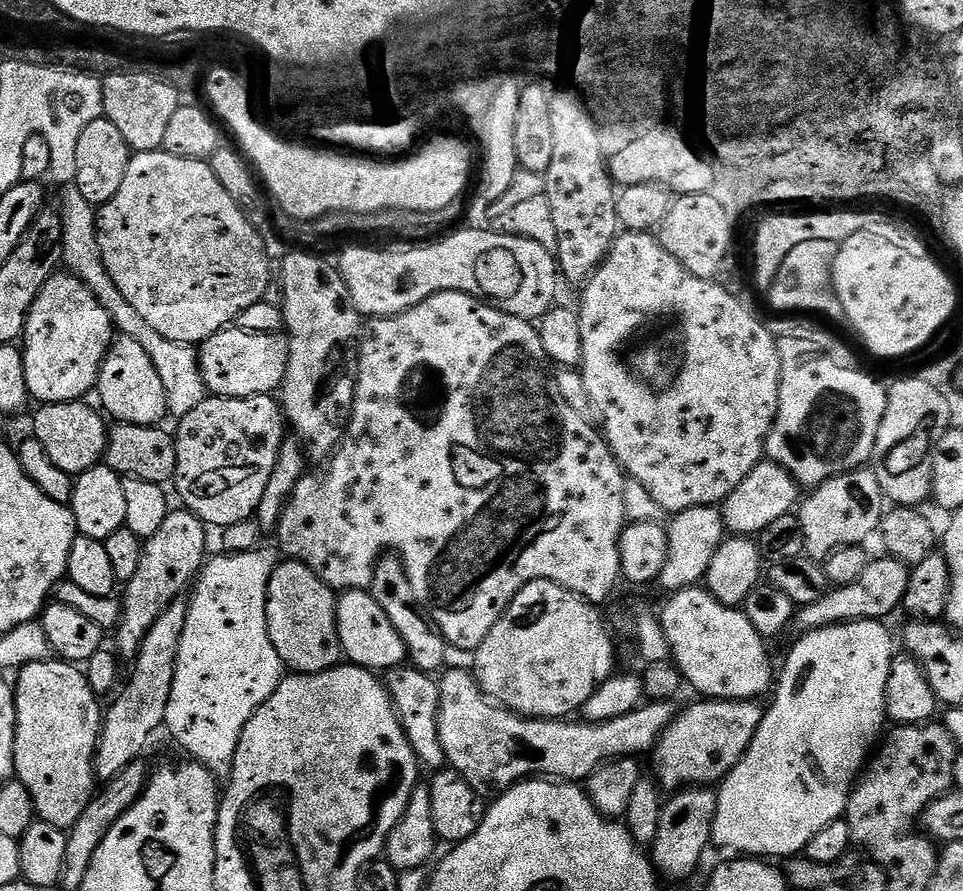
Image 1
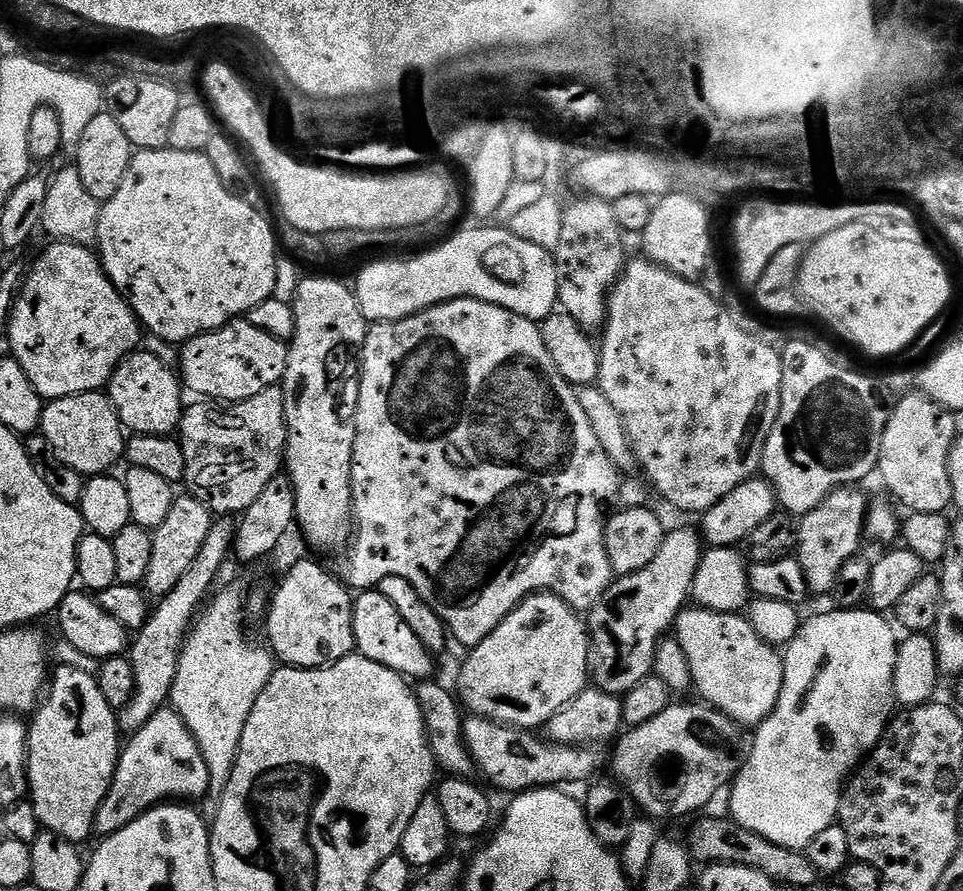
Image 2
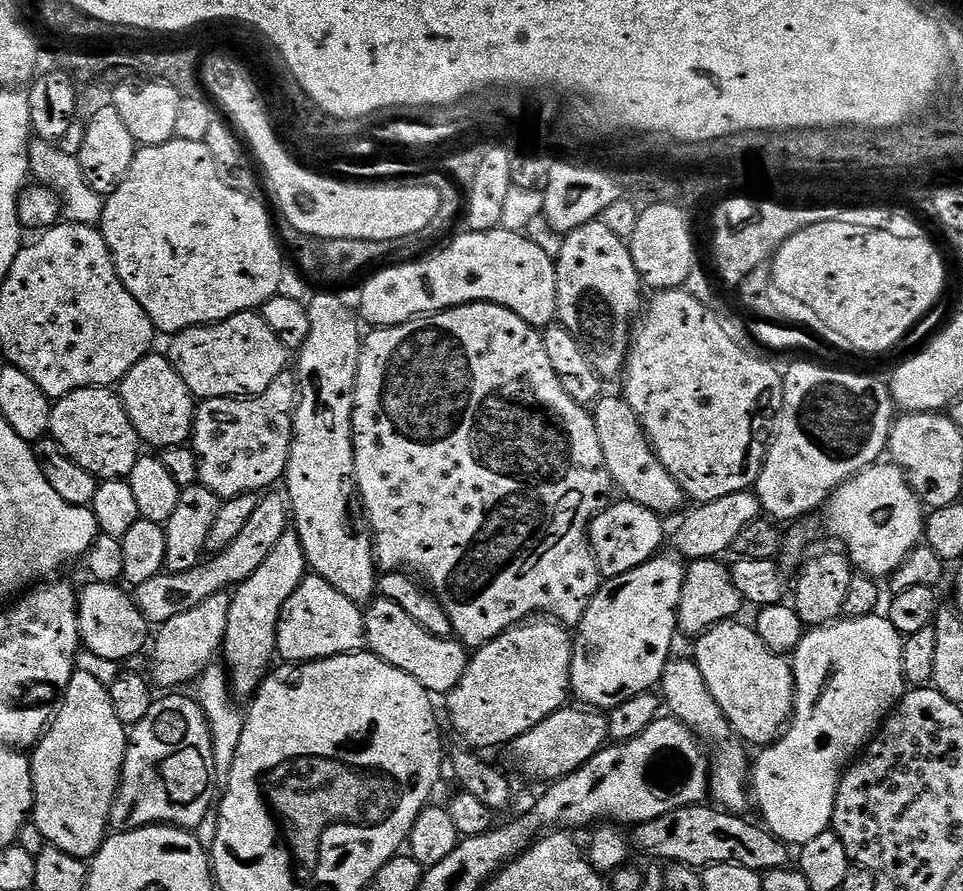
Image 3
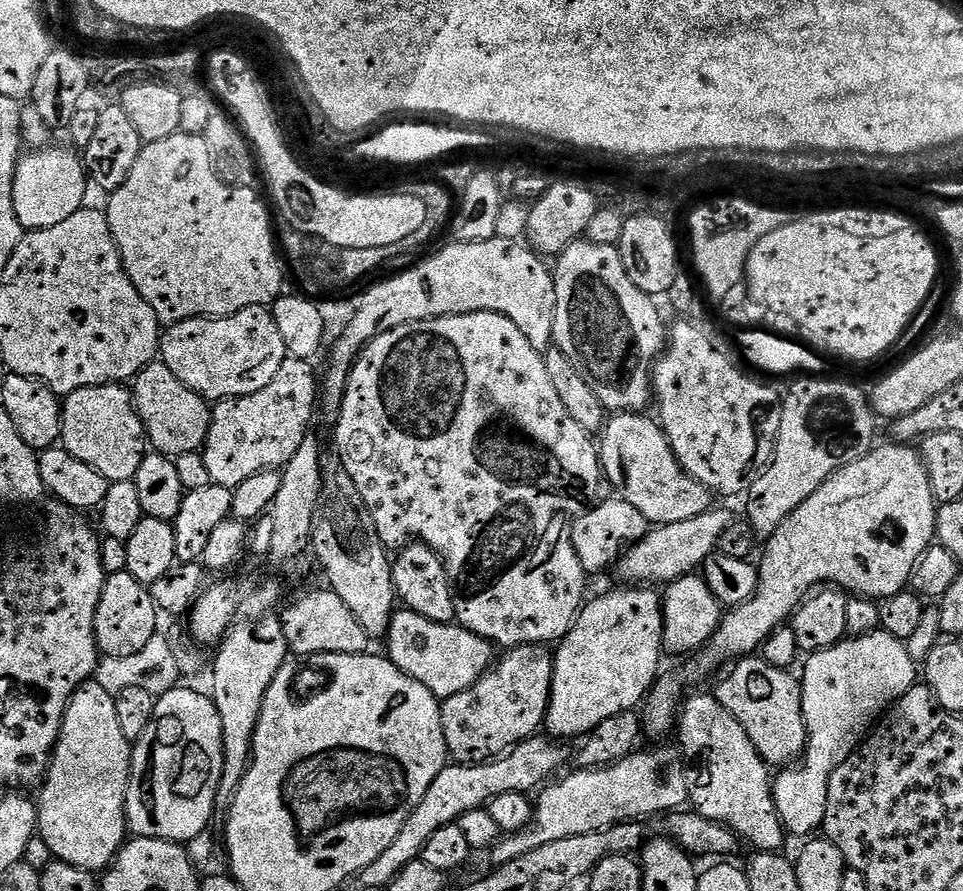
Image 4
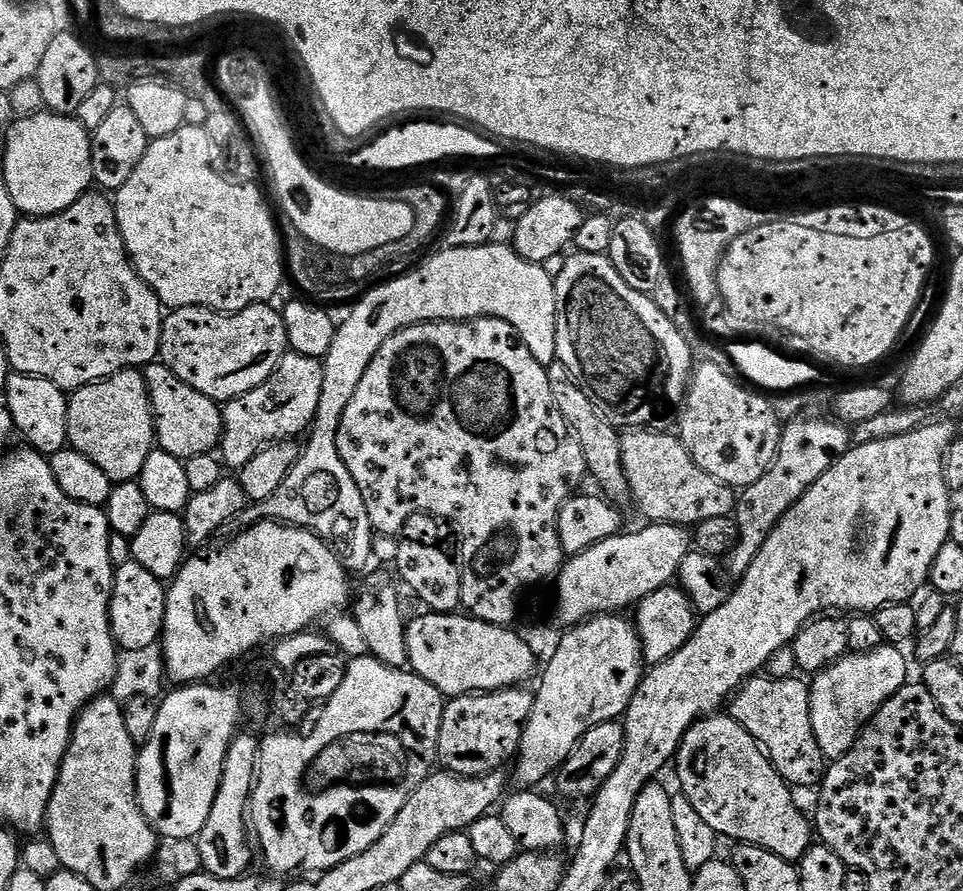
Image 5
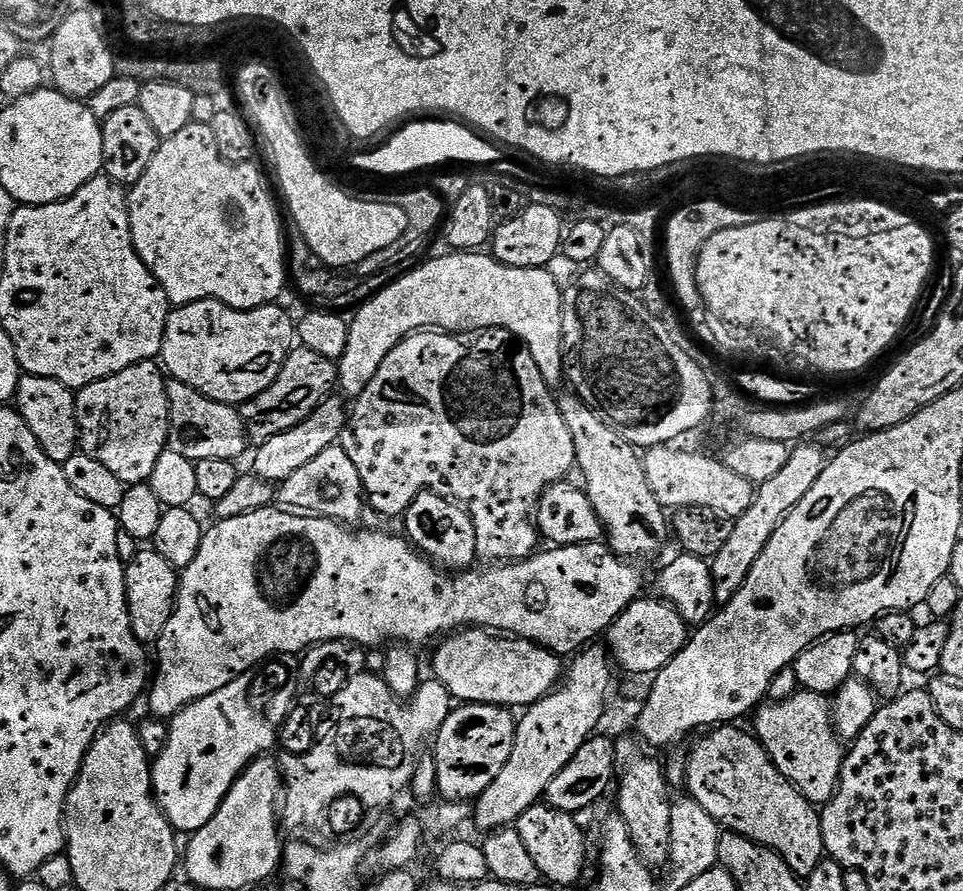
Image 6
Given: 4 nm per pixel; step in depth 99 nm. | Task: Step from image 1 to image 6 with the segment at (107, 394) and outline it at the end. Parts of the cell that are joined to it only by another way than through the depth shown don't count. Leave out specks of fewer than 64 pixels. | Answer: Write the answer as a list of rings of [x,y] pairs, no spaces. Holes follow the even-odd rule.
[[[174,379],[168,380],[168,402],[168,448],[182,454],[182,458],[193,462],[226,458],[236,462],[244,451],[249,451],[250,441],[244,428],[244,417],[233,405],[206,398],[198,390]]]

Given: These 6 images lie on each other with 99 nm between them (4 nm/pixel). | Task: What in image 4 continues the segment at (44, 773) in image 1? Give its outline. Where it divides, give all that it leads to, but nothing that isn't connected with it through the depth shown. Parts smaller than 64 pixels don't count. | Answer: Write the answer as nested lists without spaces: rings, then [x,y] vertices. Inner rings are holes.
[[[94,682],[82,685],[64,712],[60,737],[38,795],[38,834],[50,846],[55,859],[93,874],[111,868],[129,835],[124,795],[130,778],[132,750],[133,745],[122,734],[118,722],[115,696],[106,694]]]

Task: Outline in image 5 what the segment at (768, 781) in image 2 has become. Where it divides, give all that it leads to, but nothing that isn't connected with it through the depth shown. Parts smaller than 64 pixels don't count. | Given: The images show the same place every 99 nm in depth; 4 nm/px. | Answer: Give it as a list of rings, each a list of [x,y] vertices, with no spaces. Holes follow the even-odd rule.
[[[896,646],[860,650],[842,657],[823,672],[815,673],[813,680],[816,681],[810,684],[812,725],[818,746],[822,746],[829,761],[845,756],[879,708],[903,684],[909,683],[908,660],[900,652],[903,651]]]

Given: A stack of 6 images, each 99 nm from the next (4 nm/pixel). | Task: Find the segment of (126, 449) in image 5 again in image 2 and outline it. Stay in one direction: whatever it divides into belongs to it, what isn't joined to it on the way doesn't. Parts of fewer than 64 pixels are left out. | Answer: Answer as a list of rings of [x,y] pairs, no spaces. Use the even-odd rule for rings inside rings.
[[[103,391],[47,401],[40,419],[39,435],[52,447],[51,455],[59,464],[70,466],[85,478],[111,473],[126,452],[126,429]]]

